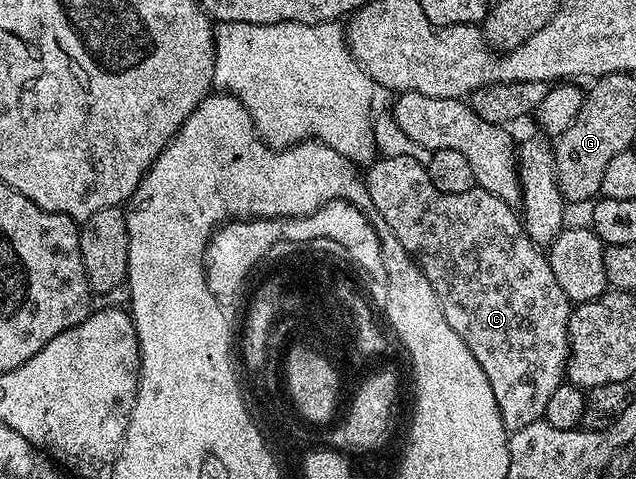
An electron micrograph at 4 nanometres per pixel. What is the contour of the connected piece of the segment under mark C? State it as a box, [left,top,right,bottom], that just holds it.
[363,156,571,433]

